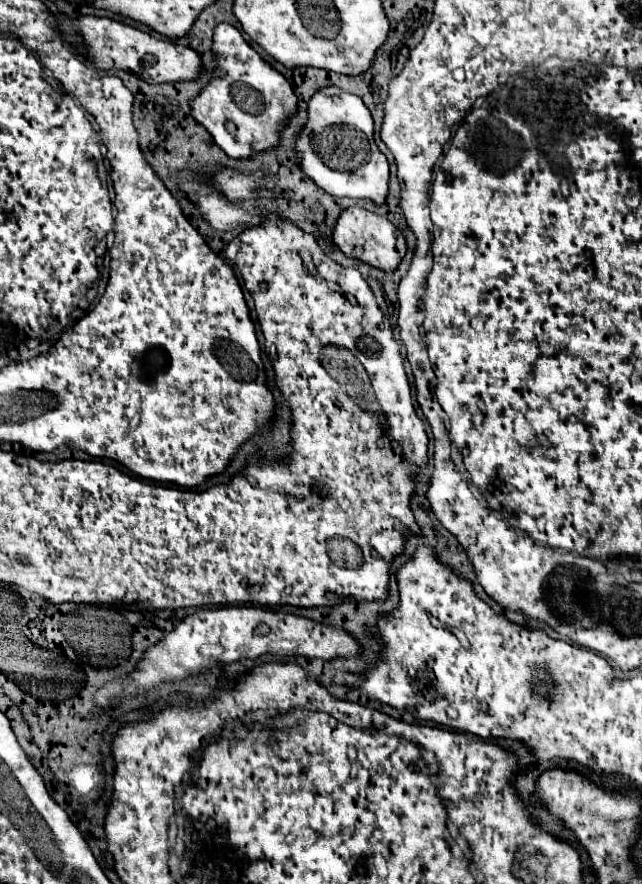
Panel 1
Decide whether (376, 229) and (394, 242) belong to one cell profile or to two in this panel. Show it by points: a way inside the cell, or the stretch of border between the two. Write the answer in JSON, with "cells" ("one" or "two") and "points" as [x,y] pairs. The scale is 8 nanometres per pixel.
{"cells":"one","points":[[384,240]]}

